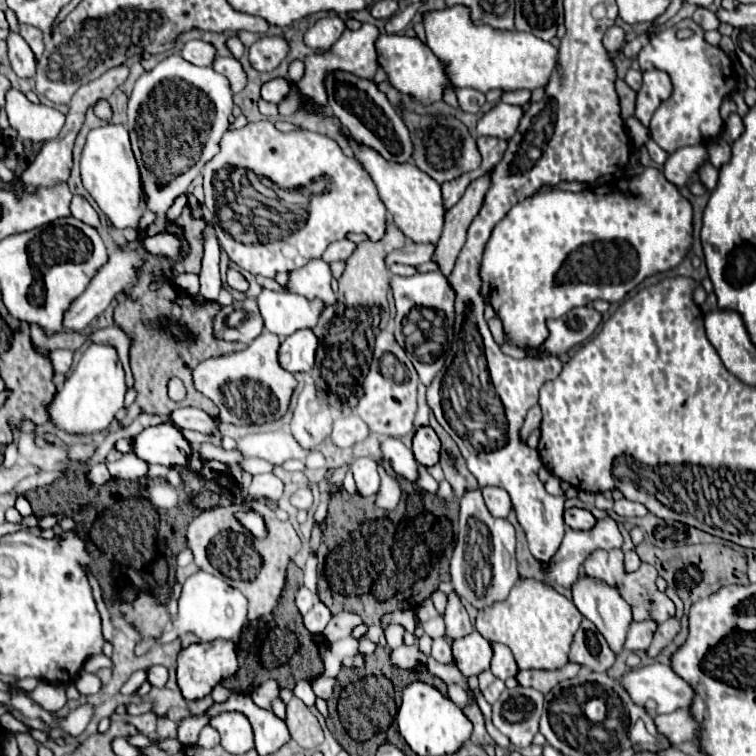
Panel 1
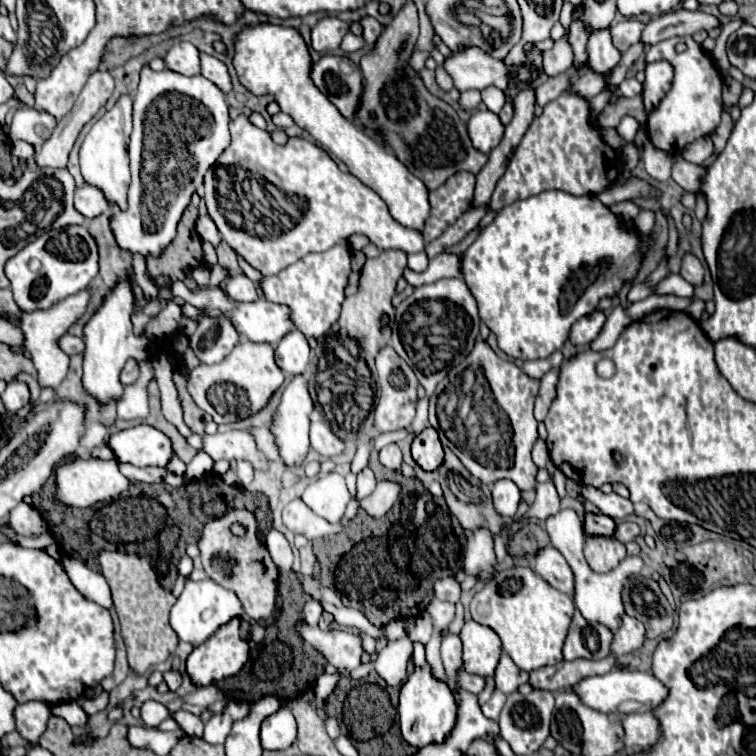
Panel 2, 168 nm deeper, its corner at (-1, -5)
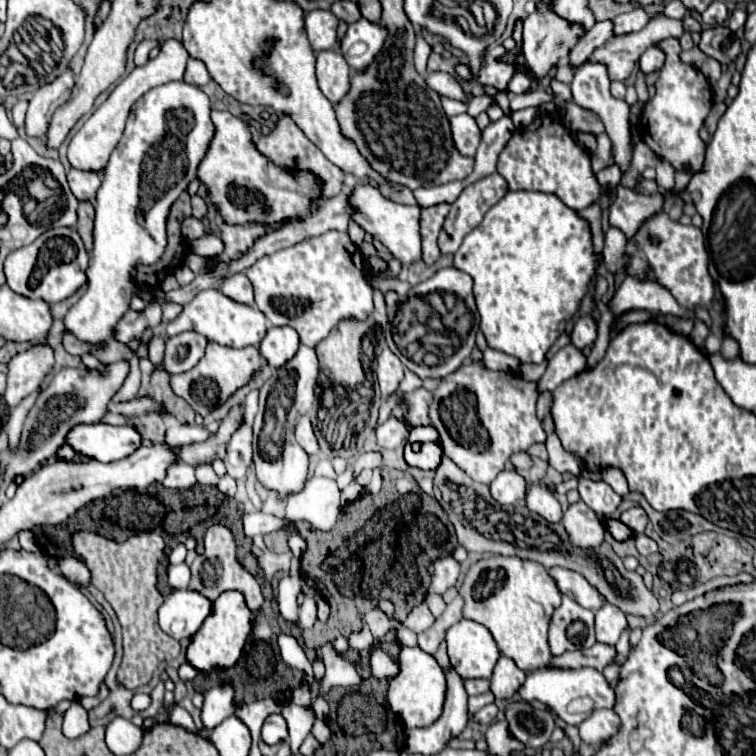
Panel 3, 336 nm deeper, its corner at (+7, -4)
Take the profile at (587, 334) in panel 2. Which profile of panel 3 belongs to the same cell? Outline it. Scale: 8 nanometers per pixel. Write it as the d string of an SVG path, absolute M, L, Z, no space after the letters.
M584 315L572 329L572 343L578 349L584 349L588 345L594 345L594 341L596 341L596 323L590 315Z

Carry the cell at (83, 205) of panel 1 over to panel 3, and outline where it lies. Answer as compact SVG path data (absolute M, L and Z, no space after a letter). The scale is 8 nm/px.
M70 169L68 171L68 185L78 201L92 201L94 203L96 191L100 187L100 175L96 175L94 171Z

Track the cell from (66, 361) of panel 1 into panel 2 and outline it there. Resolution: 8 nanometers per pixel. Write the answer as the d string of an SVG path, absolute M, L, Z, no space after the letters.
M86 288L74 296L68 296L64 298L62 302L58 302L56 306L52 306L50 310L38 310L38 312L30 312L30 314L22 314L22 320L20 320L20 328L24 332L24 338L26 338L26 348L30 350L32 354L32 360L34 360L34 366L38 370L38 382L40 386L58 386L62 382L62 378L66 378L68 374L68 366L70 366L70 358L68 356L60 356L60 348L56 344L56 340L68 332L68 328L80 320L90 304L90 298L92 298L92 290Z

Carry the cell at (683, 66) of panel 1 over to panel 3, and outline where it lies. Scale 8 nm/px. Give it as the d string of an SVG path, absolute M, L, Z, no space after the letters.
M666 39L658 45L666 53L666 63L654 85L656 87L654 97L644 105L642 139L660 159L668 161L676 171L698 173L702 169L704 153L706 153L706 143L700 139L698 131L710 113L712 89L708 79L698 69L680 61L678 39Z

